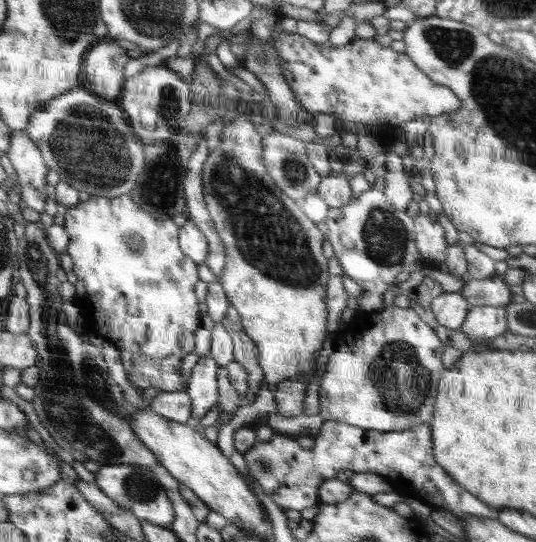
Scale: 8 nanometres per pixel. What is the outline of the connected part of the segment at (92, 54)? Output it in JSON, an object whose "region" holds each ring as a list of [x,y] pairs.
{"region":[[[110,38],[102,39],[85,54],[85,60],[81,61],[79,67],[79,81],[84,82],[81,87],[107,101],[113,101],[115,97],[122,95],[126,82],[123,73],[131,56]]]}

